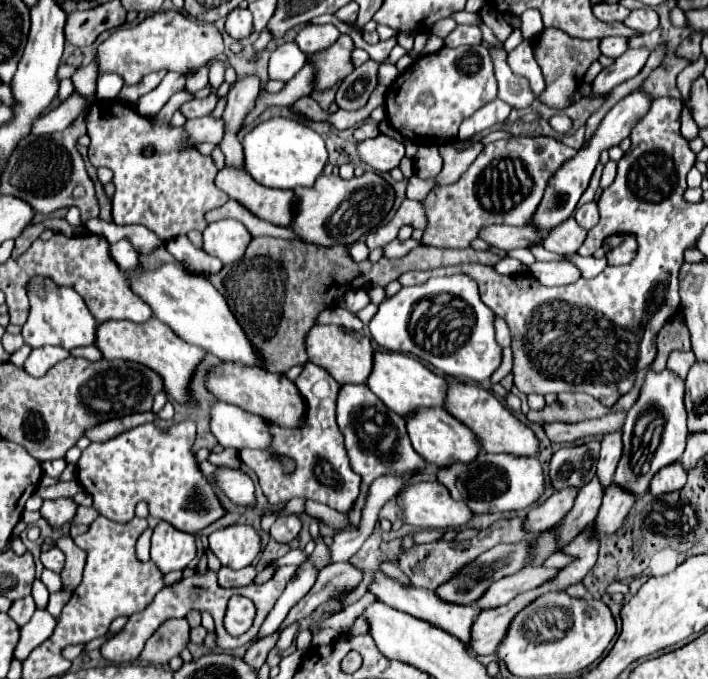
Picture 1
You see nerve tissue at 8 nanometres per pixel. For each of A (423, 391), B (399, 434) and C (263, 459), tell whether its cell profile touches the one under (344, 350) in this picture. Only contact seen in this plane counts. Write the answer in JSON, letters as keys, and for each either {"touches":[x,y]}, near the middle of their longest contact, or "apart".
{"A":{"touches":[371,367]},"B":{"touches":[353,383]},"C":{"touches":[326,371]}}

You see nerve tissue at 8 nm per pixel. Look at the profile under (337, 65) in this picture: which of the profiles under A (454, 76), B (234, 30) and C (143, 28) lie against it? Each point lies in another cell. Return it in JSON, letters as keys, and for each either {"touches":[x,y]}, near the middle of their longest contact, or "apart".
{"A":"apart","B":"apart","C":"apart"}

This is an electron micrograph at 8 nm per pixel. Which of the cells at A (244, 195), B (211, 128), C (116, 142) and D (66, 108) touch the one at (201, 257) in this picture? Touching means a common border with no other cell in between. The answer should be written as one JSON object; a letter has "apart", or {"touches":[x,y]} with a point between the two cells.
{"A":"apart","B":"apart","C":{"touches":[175,237]},"D":"apart"}

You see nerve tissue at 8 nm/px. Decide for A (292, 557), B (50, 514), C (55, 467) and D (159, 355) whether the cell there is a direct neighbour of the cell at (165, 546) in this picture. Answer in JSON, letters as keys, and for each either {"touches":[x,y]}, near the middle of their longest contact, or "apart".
{"A":"apart","B":"apart","C":"apart","D":"apart"}

